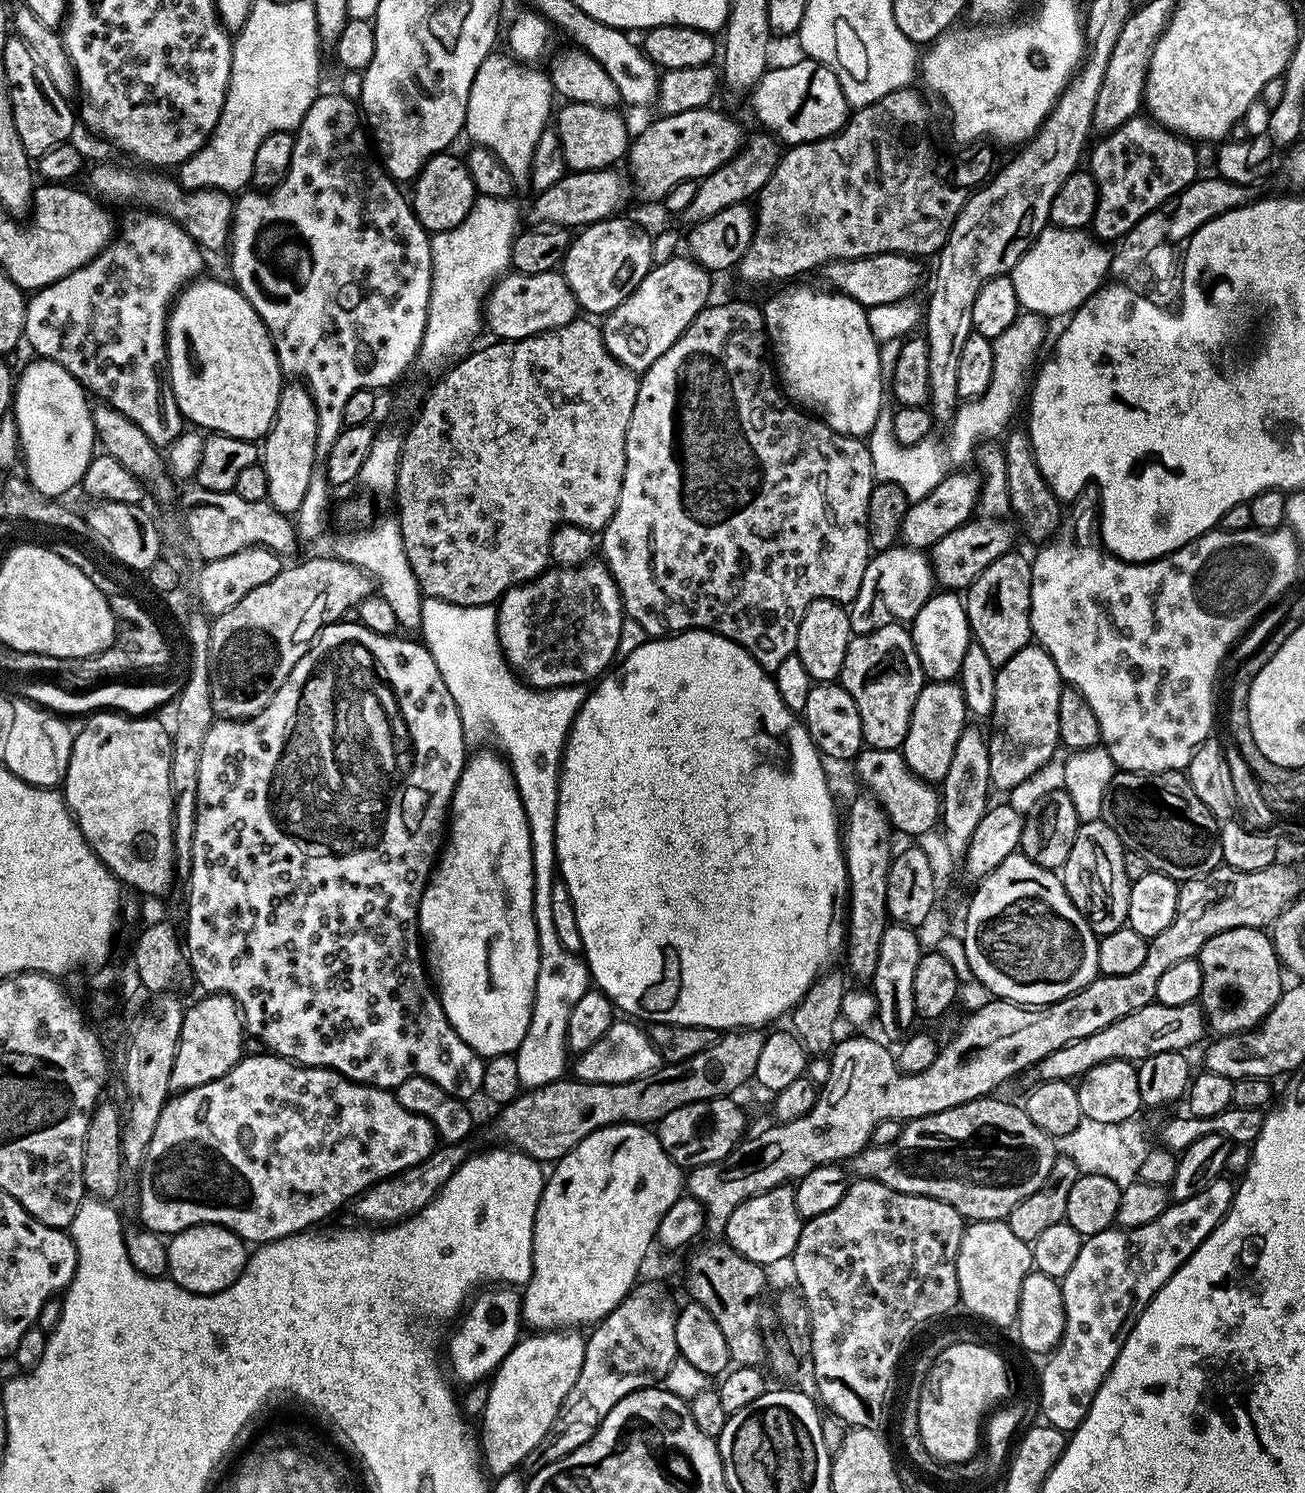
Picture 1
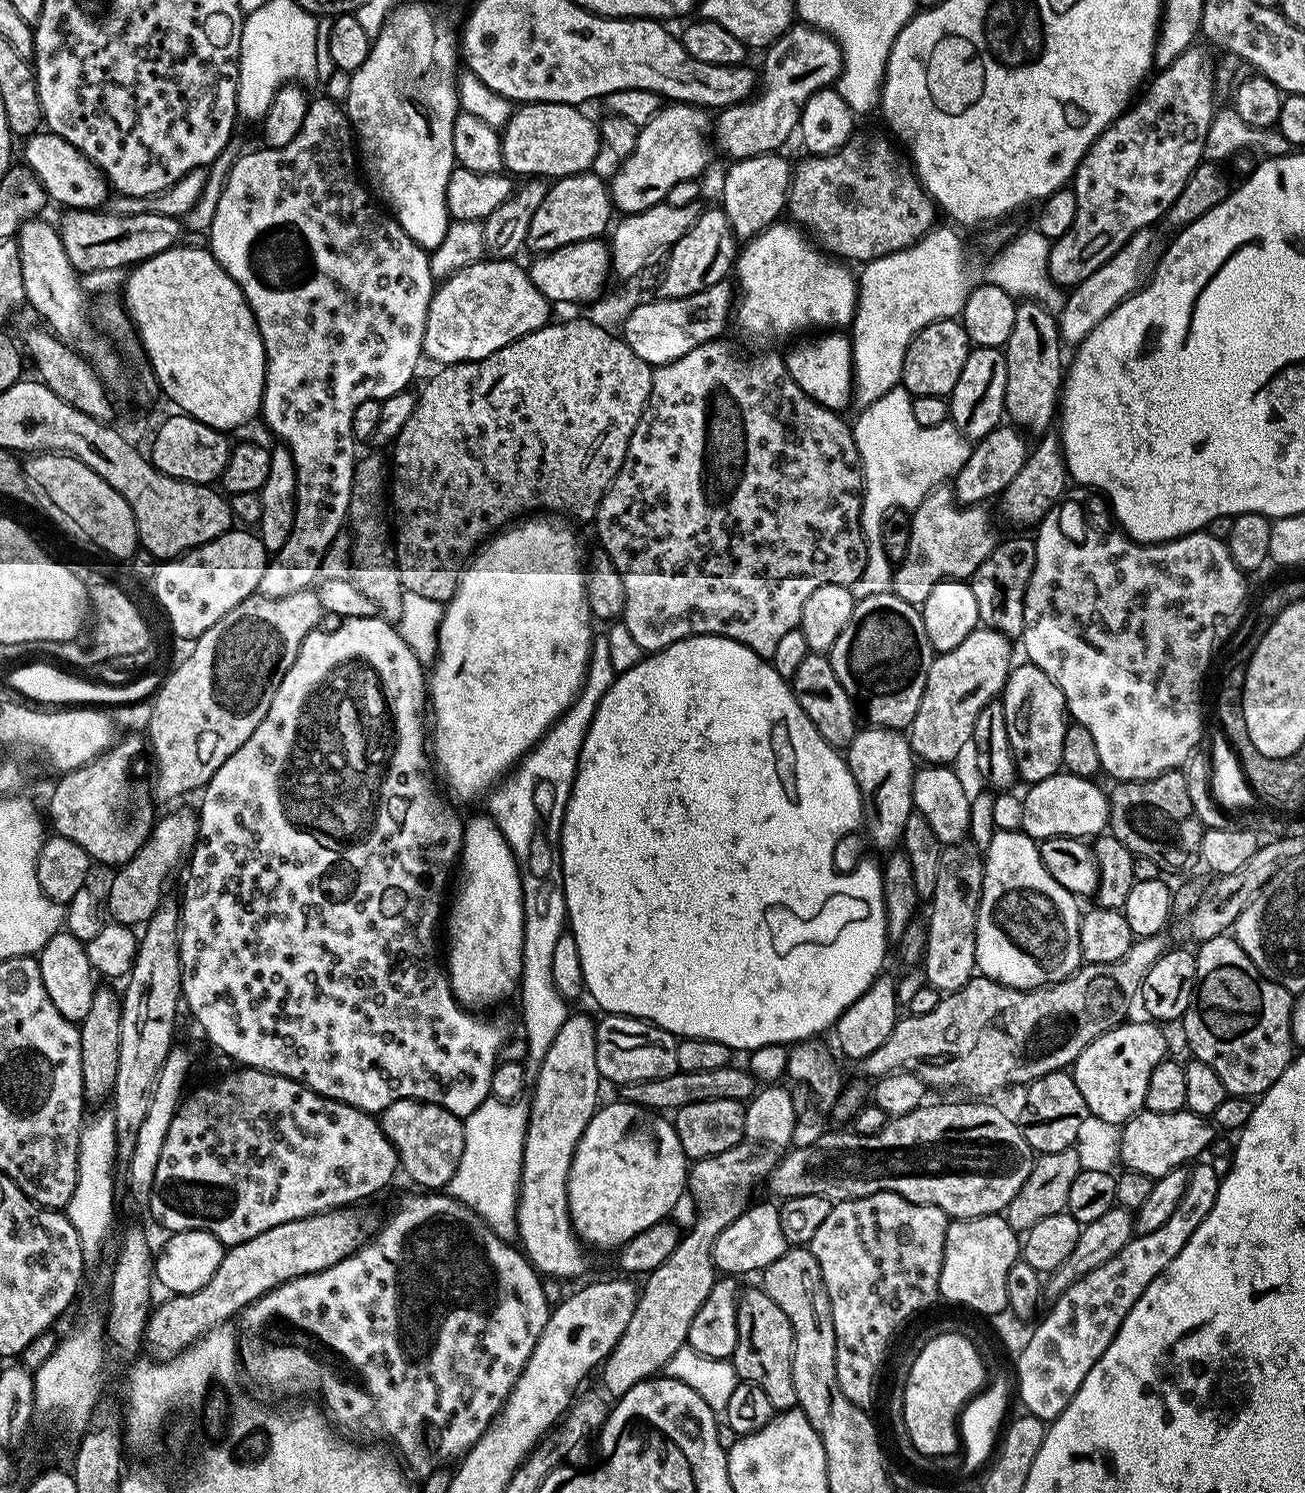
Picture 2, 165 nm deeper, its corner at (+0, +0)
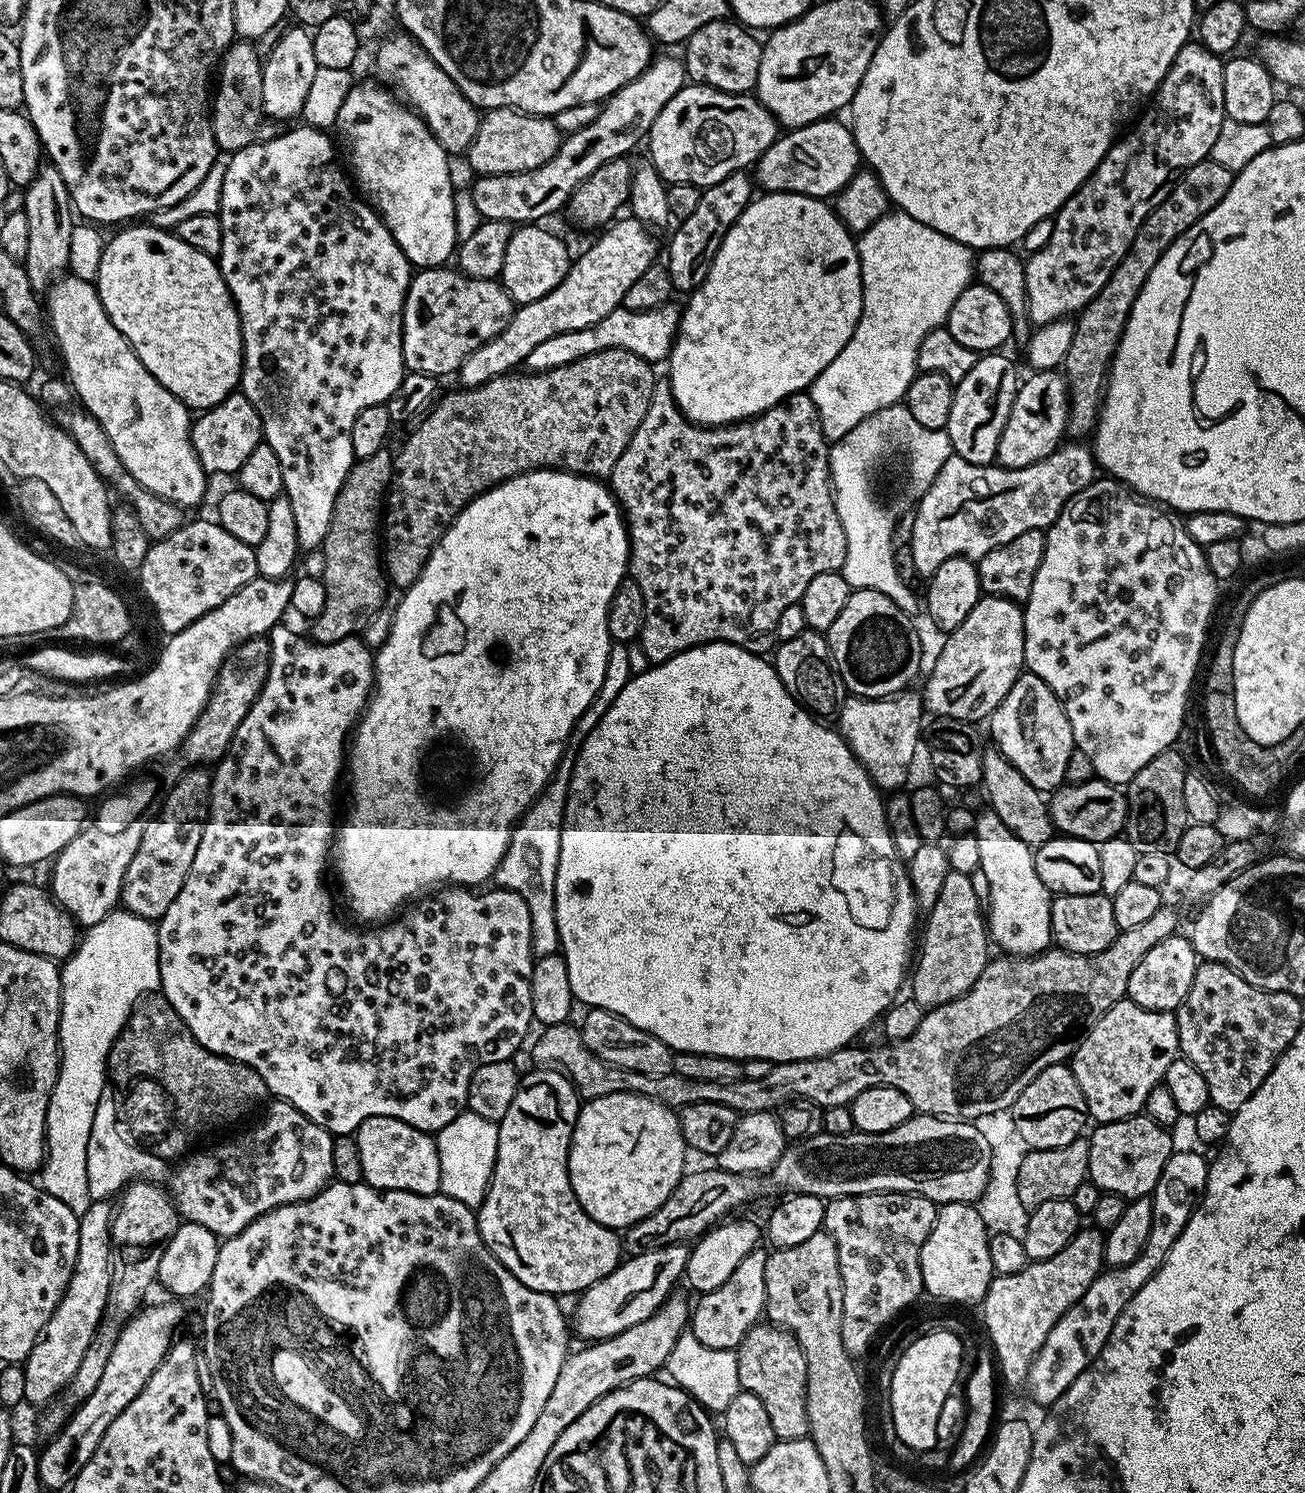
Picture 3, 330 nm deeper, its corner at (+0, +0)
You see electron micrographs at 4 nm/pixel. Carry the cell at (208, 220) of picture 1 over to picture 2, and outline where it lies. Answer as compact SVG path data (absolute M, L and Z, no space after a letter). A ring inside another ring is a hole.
M41 130L23 141L23 163L37 176L54 205L61 204L64 210L100 210L109 203L110 185L104 173L91 160L78 151L66 138Z

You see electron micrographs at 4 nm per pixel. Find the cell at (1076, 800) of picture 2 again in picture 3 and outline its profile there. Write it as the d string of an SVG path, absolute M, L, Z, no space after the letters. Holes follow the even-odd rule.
M1093 778L1081 784L1068 784L1061 787L1051 797L1050 811L1057 833L1074 839L1089 840L1098 846L1104 840L1114 838L1125 831L1128 801L1125 793L1117 785Z

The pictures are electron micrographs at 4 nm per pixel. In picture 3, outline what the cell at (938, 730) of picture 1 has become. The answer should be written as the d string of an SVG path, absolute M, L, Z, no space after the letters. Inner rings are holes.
M981 595L980 601L966 614L966 618L954 631L943 637L944 649L936 656L932 664L932 673L924 684L922 703L929 713L945 716L948 722L987 721L995 710L1010 694L1010 686L1025 671L1024 666L1024 610L1015 600L1007 600L1001 596Z

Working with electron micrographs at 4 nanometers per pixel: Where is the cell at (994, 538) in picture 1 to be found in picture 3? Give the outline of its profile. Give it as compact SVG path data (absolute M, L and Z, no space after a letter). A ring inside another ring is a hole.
M1210 158L1186 169L1169 187L1168 197L1149 214L1142 226L1138 226L1138 234L1134 234L1130 250L1126 250L1122 262L1114 266L1114 274L1106 278L1106 286L1102 286L1102 290L1098 290L1095 298L1075 317L1070 350L1066 350L1062 365L1062 375L1068 384L1068 417L1064 434L1069 441L1083 441L1096 431L1100 407L1104 405L1112 355L1118 350L1118 342L1130 318L1130 310L1142 286L1146 286L1150 270L1158 266L1158 258L1170 250L1179 236L1186 234L1190 226L1197 224L1209 210L1218 206L1218 202L1222 202L1222 198L1226 198L1226 190L1230 190L1233 175L1233 172L1226 170L1226 166Z

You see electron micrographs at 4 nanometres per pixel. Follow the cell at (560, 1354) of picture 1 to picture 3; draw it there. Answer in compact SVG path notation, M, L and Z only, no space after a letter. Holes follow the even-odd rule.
M679 1243L664 1245L661 1248L650 1248L636 1255L629 1255L613 1272L606 1274L606 1278L594 1282L594 1286L590 1286L585 1292L579 1293L574 1317L575 1335L577 1332L584 1339L581 1341L584 1342L608 1340L612 1336L622 1334L622 1330L650 1318L650 1314L657 1312L663 1306L664 1301L673 1295L675 1288L672 1287L678 1282L681 1283L689 1251L690 1248L687 1243Z

